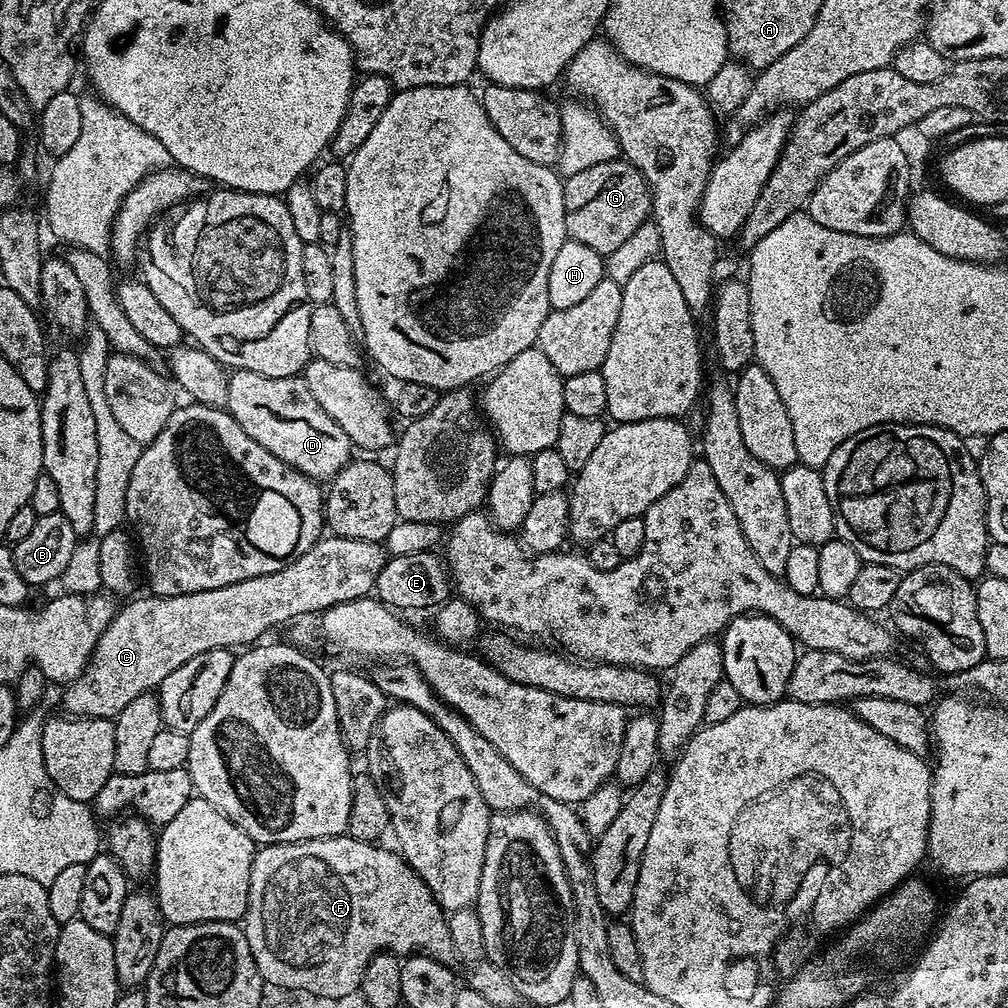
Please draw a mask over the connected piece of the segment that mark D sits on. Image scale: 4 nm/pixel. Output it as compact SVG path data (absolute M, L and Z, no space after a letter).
M233 371L228 377L226 411L274 458L286 462L294 470L317 482L331 481L353 455L350 438L342 434L342 426L318 406L303 375L290 378L266 378L253 372Z

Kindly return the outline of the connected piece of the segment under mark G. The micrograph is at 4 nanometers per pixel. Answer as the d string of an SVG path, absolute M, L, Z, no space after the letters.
M617 158L610 162L598 162L586 170L578 170L578 174L564 180L564 205L566 206L566 230L568 239L582 242L582 246L590 246L590 250L598 250L598 254L608 257L618 250L638 226L649 223L652 215L652 191L639 168L635 168L629 160Z

